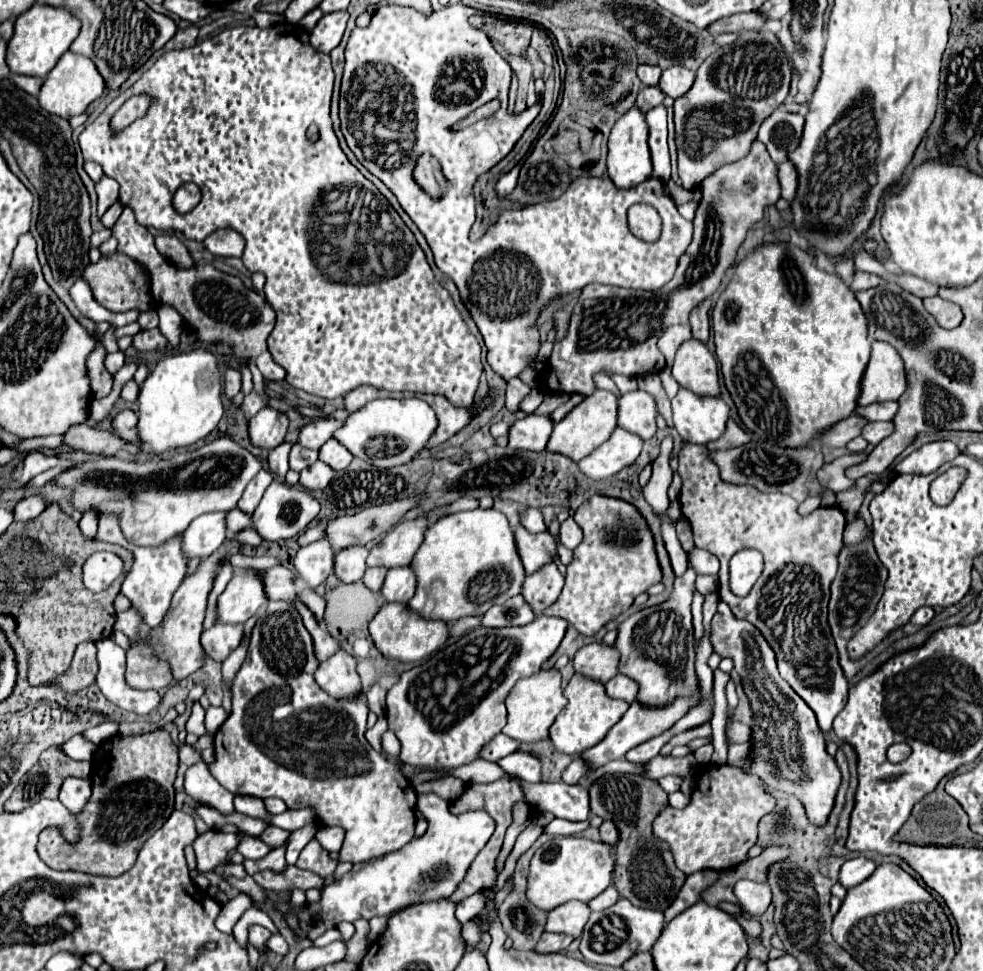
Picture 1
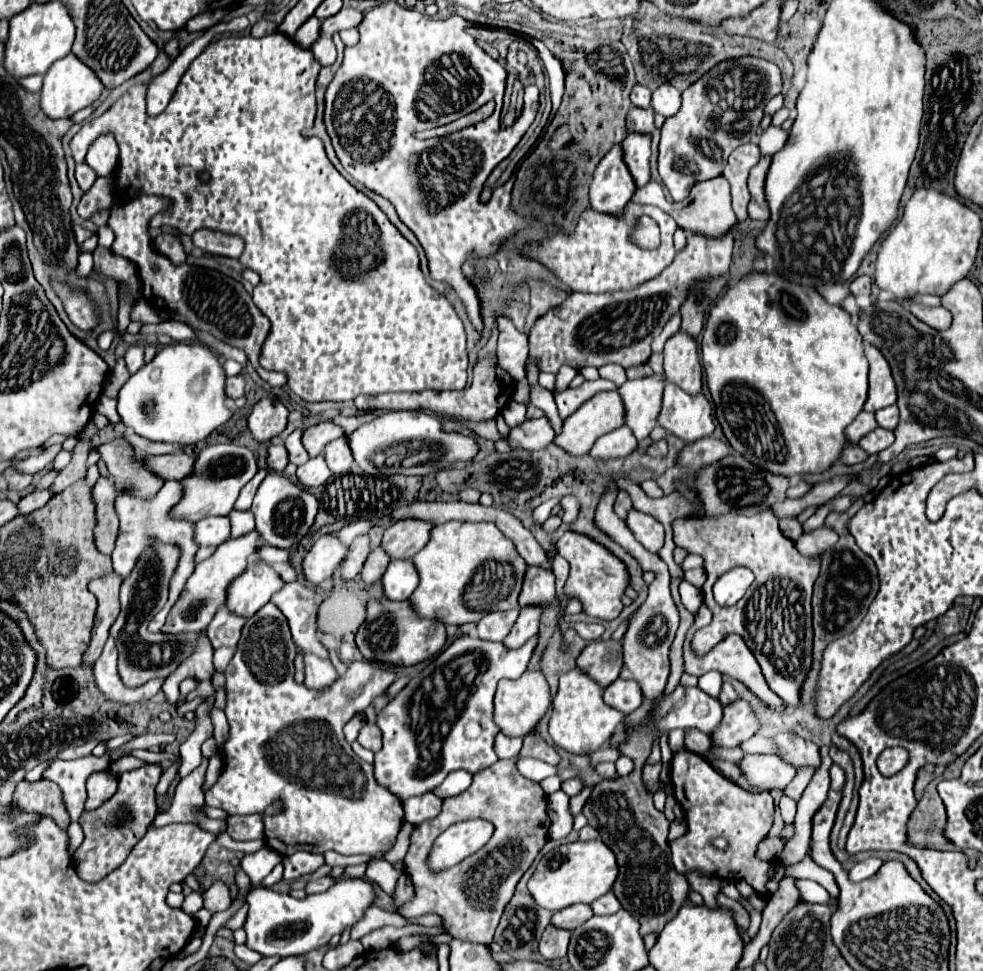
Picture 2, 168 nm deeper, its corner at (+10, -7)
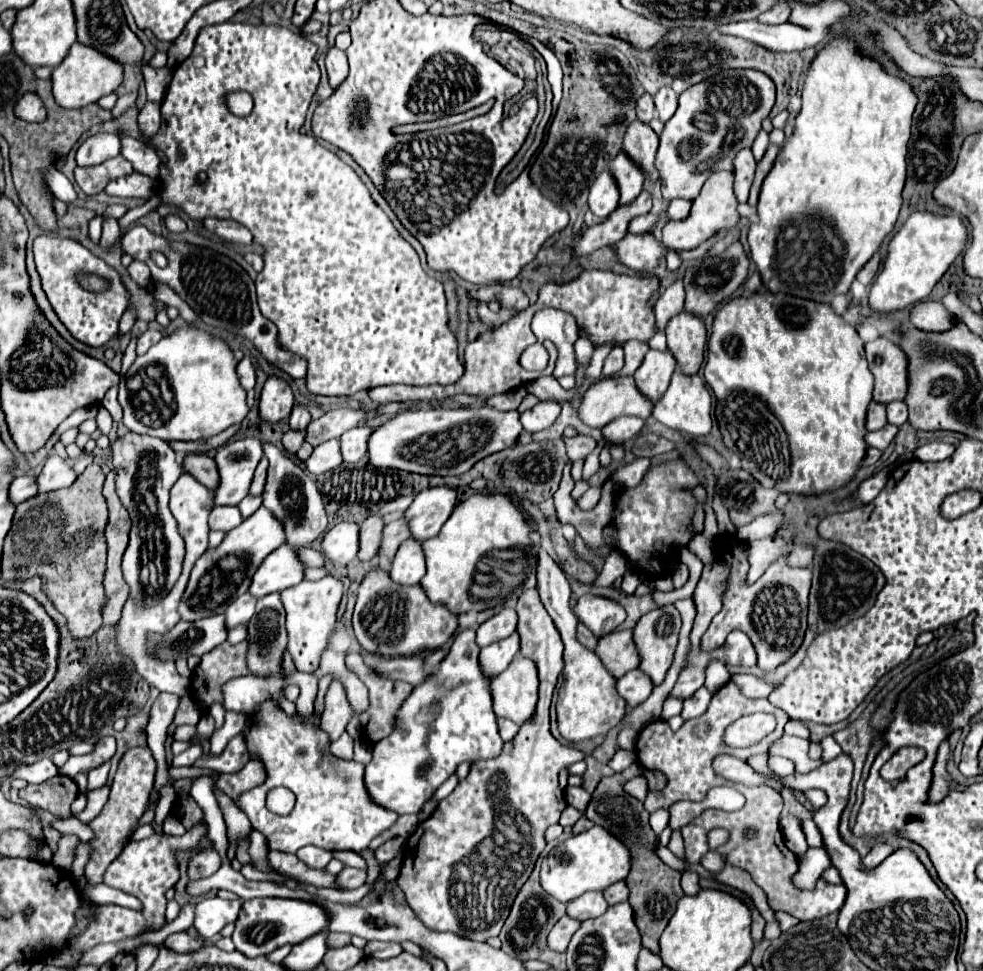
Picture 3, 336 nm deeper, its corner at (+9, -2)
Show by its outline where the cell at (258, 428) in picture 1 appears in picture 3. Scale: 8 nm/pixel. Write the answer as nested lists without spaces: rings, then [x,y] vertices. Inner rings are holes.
[[[269,376],[263,392],[261,392],[261,402],[259,402],[259,414],[265,422],[279,422],[291,414],[293,408],[293,392],[291,386],[277,376]]]

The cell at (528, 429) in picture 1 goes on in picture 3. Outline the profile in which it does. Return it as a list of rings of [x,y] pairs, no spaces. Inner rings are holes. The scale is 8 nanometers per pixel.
[[[555,400],[537,402],[531,410],[525,410],[521,414],[523,430],[531,432],[531,434],[539,432],[539,430],[545,430],[555,422],[559,412],[561,412],[561,402],[555,402]]]

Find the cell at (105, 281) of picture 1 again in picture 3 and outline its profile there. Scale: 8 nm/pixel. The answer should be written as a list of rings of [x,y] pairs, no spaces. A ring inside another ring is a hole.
[[[105,218],[105,222],[103,222],[103,234],[101,234],[101,246],[109,248],[119,238],[119,232],[121,232],[121,228],[119,228],[117,220],[115,218]]]

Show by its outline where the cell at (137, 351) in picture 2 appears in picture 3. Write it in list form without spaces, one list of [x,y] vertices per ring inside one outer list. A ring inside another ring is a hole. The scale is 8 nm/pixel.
[[[155,328],[145,330],[145,332],[139,336],[139,340],[137,340],[137,354],[139,354],[139,356],[145,354],[145,352],[147,352],[153,344],[157,344],[161,338],[163,338],[163,334],[161,334],[159,330],[155,330]]]

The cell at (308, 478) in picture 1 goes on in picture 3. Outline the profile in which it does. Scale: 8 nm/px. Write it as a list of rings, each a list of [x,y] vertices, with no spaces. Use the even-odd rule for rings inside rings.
[[[333,438],[333,440],[327,440],[323,444],[319,444],[313,454],[307,458],[307,470],[311,474],[323,474],[335,466],[339,466],[343,462],[343,456],[341,456],[341,446],[339,446],[339,438]]]

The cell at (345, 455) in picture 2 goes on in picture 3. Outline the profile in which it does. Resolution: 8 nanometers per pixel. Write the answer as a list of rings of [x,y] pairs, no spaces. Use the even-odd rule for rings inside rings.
[[[361,424],[361,426],[347,430],[341,436],[341,452],[343,452],[345,462],[357,462],[359,458],[367,454],[367,442],[369,442],[371,432],[373,432],[371,426]]]

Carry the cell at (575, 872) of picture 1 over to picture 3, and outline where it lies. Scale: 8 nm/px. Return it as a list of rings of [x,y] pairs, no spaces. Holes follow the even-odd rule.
[[[593,826],[577,836],[555,846],[541,862],[541,886],[547,894],[561,902],[571,902],[589,890],[605,890],[607,886],[625,880],[631,870],[631,852],[613,834],[601,826]]]

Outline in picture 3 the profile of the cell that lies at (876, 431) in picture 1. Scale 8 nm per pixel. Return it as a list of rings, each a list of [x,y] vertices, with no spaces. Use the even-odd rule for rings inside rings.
[[[887,424],[887,426],[883,426],[883,428],[881,428],[881,430],[877,430],[877,432],[869,432],[869,434],[865,436],[865,440],[867,440],[867,444],[869,444],[869,446],[879,448],[879,450],[885,450],[885,448],[895,440],[897,432],[899,432],[899,428],[897,428],[897,426]]]

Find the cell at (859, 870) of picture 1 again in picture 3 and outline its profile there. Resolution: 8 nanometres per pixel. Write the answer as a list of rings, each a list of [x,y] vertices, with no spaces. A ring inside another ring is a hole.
[[[877,844],[877,846],[873,846],[871,852],[863,858],[863,864],[869,866],[869,868],[875,868],[875,866],[879,866],[891,852],[893,852],[893,846],[889,846],[889,844]]]

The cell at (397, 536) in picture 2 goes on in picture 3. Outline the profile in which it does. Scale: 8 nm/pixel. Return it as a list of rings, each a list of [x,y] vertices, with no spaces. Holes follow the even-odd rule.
[[[437,486],[419,492],[405,512],[405,518],[409,518],[411,526],[411,536],[419,542],[437,536],[441,526],[453,512],[455,502],[457,492],[449,486]]]

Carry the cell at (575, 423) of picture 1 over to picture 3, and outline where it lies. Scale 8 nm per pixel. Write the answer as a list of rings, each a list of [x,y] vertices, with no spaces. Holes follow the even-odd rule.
[[[633,376],[605,378],[593,384],[579,406],[581,420],[591,428],[603,428],[617,416],[639,416],[647,420],[653,412],[653,402],[643,396]]]

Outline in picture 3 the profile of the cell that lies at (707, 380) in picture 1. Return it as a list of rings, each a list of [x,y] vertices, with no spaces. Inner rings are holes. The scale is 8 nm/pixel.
[[[681,312],[667,322],[665,332],[667,332],[667,346],[673,352],[683,374],[697,374],[697,370],[703,364],[707,344],[705,322],[699,316]]]

